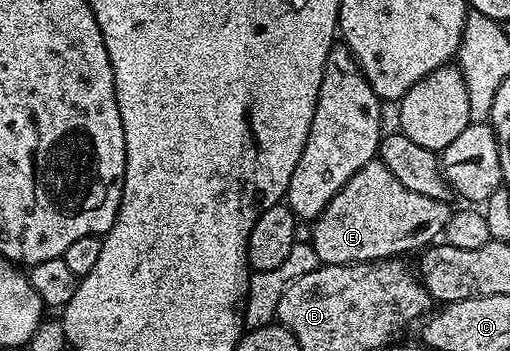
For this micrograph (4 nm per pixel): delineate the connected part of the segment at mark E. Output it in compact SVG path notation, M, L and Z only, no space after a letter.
M376 160L365 164L365 168L358 170L347 181L345 188L341 188L341 192L329 200L325 212L314 219L312 226L315 227L311 230L309 243L324 266L351 266L355 262L377 262L381 258L407 256L403 254L410 250L422 251L438 239L435 238L438 234L440 237L446 231L453 213L452 207L447 207L447 204L442 198L421 196L405 188L405 184L401 184L401 180L397 180L397 176L393 176L393 172L389 172L383 162Z

